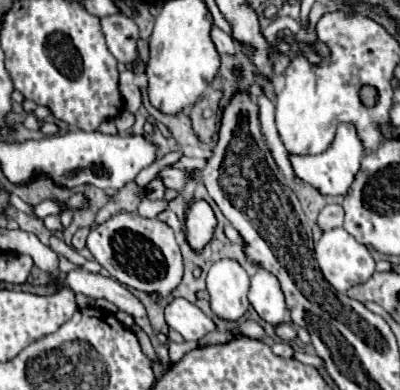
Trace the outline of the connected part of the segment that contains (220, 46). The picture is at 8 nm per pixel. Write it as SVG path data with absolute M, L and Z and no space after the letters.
M212 27L212 41L220 53L226 53L226 55L236 53L236 45L234 45L232 37L228 33L224 33L220 27Z

